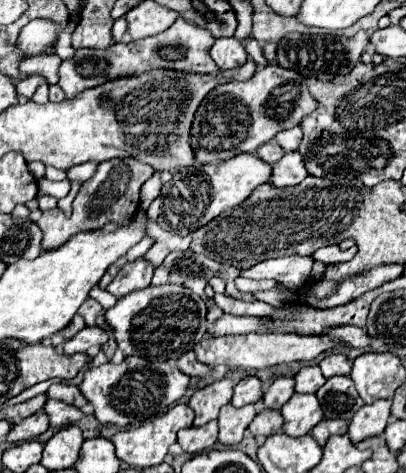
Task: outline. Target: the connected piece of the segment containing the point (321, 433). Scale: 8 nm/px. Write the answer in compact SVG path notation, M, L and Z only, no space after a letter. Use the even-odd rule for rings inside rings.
M322 420L312 428L312 436L320 446L324 446L332 434L346 434L346 430L348 430L346 420Z

